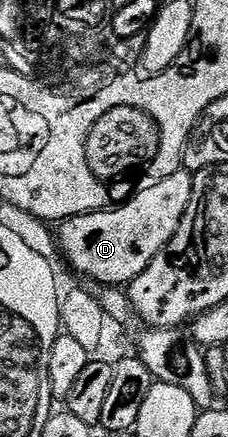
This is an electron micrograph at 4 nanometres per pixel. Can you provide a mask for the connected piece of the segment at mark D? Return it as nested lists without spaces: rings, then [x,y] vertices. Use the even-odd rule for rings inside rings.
[[[180,167],[177,172],[169,179],[161,179],[161,183],[157,183],[157,187],[149,187],[149,191],[141,191],[137,196],[132,197],[131,200],[125,202],[124,205],[117,205],[114,209],[103,209],[99,213],[86,213],[80,217],[70,217],[68,221],[62,222],[58,226],[59,229],[59,245],[63,248],[63,253],[67,256],[67,261],[79,273],[84,273],[91,281],[99,281],[100,286],[103,287],[127,287],[130,286],[133,279],[137,279],[137,275],[141,275],[141,271],[145,271],[145,267],[149,267],[149,263],[153,258],[160,253],[166,245],[171,242],[173,235],[177,231],[177,227],[181,223],[181,219],[185,215],[185,211],[189,207],[189,199],[193,195],[194,176],[188,170]]]

